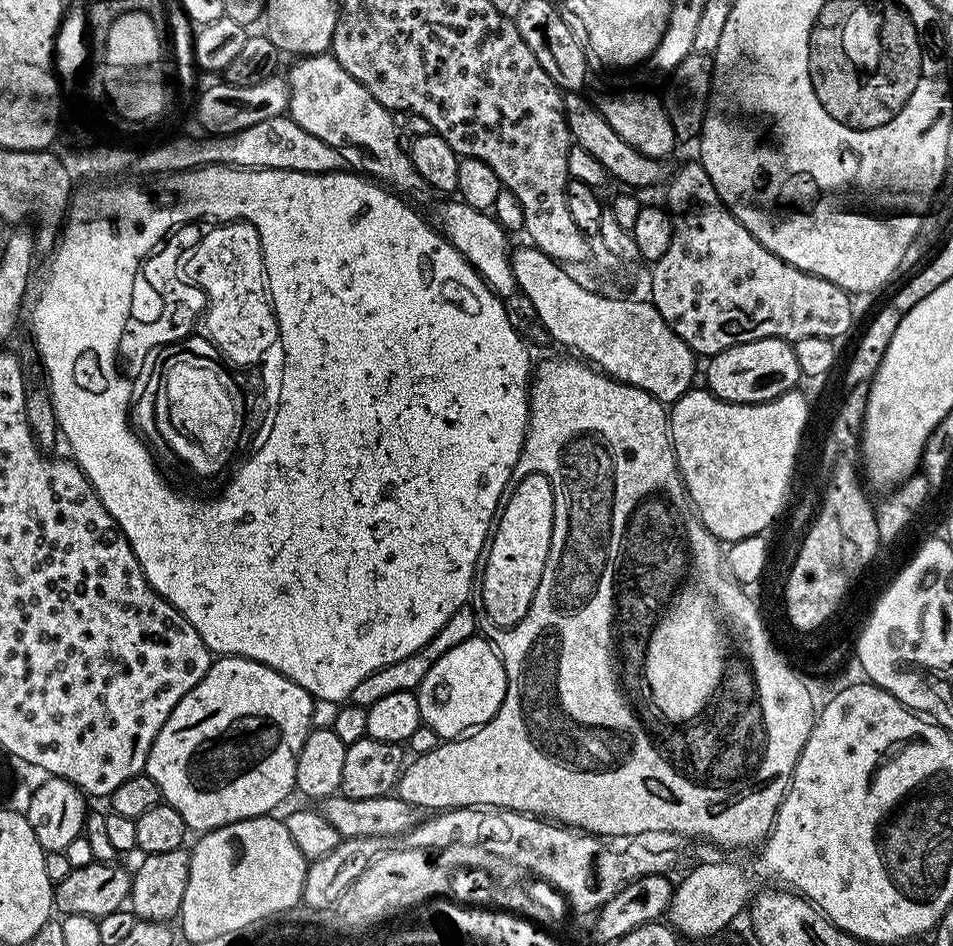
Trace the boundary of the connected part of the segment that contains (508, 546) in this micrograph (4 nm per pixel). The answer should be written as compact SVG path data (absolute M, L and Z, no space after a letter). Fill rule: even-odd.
M529 472L520 480L516 488L514 486L511 489L512 494L509 493L501 507L480 576L484 610L492 620L491 625L499 628L511 628L525 617L530 602L533 601L534 591L538 588L538 582L541 581L542 570L545 569L546 558L549 557L550 538L553 536L554 496L549 479L537 472Z

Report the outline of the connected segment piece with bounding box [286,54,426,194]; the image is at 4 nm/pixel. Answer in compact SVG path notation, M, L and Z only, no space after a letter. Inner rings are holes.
M330 54L301 56L293 61L286 72L289 88L286 112L294 123L302 126L306 134L314 134L314 138L322 138L322 142L335 148L361 148L364 153L360 156L360 164L373 181L400 194L425 191L422 174L414 170L407 147L400 145L400 136L396 133L397 117L389 108L382 106L358 78L350 78Z

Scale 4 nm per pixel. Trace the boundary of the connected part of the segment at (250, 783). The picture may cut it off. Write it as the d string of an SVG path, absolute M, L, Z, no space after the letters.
M221 655L219 658L213 659L212 664L208 667L208 672L202 678L202 682L198 682L198 686L194 686L194 690L190 690L190 694L186 694L186 698L182 698L178 702L178 706L174 706L170 718L166 718L162 730L158 730L158 734L150 746L150 754L146 758L144 772L150 778L154 778L154 782L158 782L158 790L160 791L163 803L173 807L178 814L184 816L187 829L192 832L196 830L198 834L211 832L214 829L233 824L236 821L248 820L250 817L275 813L277 811L275 808L288 795L293 795L296 786L298 754L302 750L309 732L314 727L312 704L314 705L313 696L305 688L298 686L290 677L284 676L281 672L276 672L265 664L259 664L257 660L248 660L244 656Z

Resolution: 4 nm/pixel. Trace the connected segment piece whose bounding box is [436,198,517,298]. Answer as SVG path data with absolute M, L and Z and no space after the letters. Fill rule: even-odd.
M448 198L445 204L436 208L436 216L440 219L439 227L442 235L458 254L475 268L485 284L501 298L508 298L511 292L517 291L514 270L512 269L512 254L510 251L509 233L503 228L495 215L489 214L483 208L475 208L459 198Z

